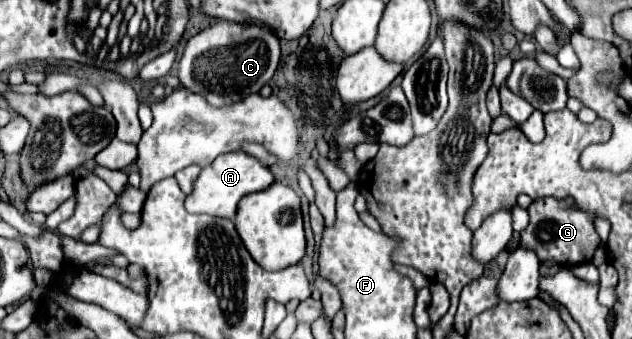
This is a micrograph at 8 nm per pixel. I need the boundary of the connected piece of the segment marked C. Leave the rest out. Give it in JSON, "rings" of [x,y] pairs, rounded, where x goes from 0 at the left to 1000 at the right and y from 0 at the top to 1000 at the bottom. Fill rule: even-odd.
{"rings":[[[345,59],[297,118],[282,189],[282,230],[291,260],[323,277],[335,313],[358,313],[411,271],[427,242],[443,183],[443,118],[411,71],[370,71]]]}

